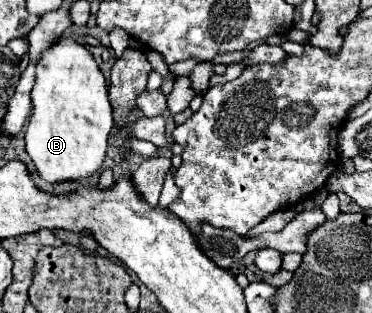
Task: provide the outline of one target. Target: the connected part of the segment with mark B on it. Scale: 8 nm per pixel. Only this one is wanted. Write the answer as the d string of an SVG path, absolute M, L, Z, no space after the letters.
M72 36L60 38L50 44L36 62L36 82L32 88L32 116L26 128L26 152L34 160L38 174L48 182L92 176L104 162L112 124L114 118L108 100L108 82L86 44L78 42Z

